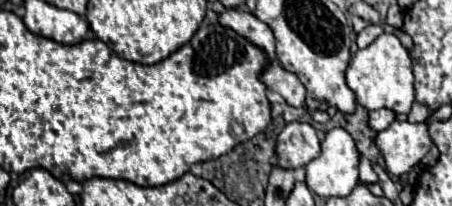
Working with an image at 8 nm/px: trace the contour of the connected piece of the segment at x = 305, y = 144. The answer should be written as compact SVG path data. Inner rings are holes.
M306 122L286 124L278 136L276 154L282 168L306 166L320 154L320 140L316 136L316 130Z

